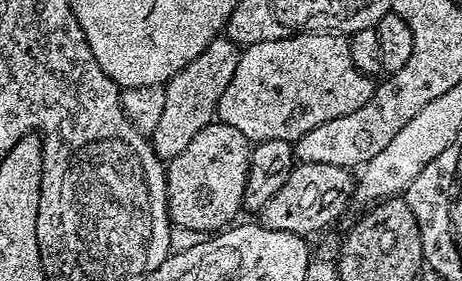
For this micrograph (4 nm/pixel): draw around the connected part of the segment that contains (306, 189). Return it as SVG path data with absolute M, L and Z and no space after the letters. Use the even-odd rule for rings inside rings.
M326 163L295 164L288 175L284 187L264 203L264 207L256 215L257 224L265 229L295 233L297 237L309 238L310 233L318 233L326 229L346 209L346 200L352 197L351 170L332 167Z

